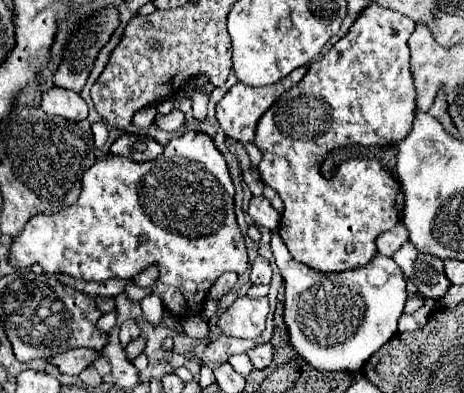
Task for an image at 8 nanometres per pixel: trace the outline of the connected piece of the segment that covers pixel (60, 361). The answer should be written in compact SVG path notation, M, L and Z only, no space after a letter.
M69 350L69 352L63 352L61 356L55 356L51 360L51 364L63 372L63 374L69 374L69 376L79 376L85 368L89 368L99 356L103 356L101 352L95 352L95 350Z

